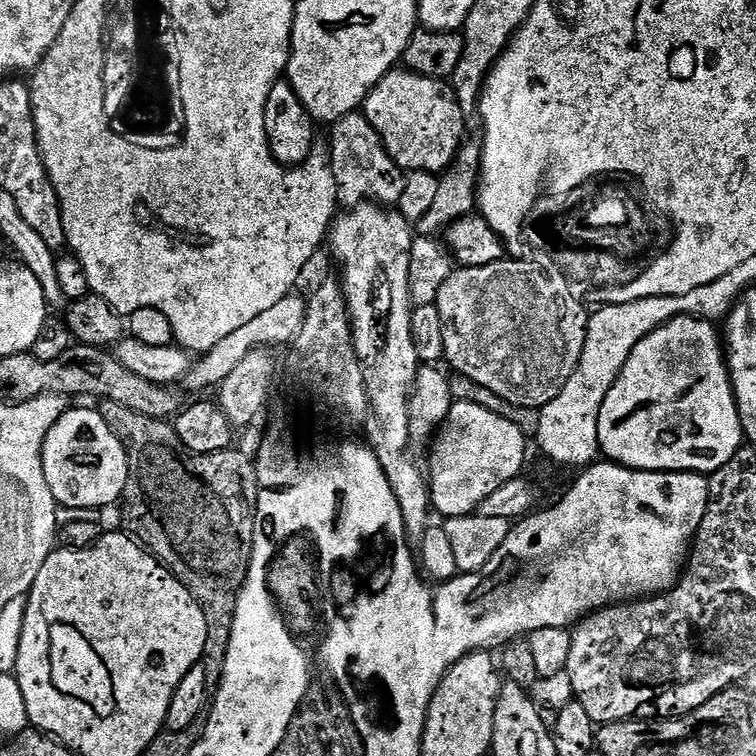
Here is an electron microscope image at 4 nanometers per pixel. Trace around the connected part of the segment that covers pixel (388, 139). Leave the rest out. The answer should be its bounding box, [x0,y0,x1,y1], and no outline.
[362,70,465,173]

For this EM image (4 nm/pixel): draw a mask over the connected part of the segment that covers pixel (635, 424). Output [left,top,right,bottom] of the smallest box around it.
[598,316,745,474]

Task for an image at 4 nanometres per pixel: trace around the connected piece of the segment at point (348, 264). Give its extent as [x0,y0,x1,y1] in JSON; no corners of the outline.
[326,202,414,362]

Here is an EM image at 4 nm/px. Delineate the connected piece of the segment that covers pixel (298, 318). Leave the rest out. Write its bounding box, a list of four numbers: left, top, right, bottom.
[182,294,305,392]

